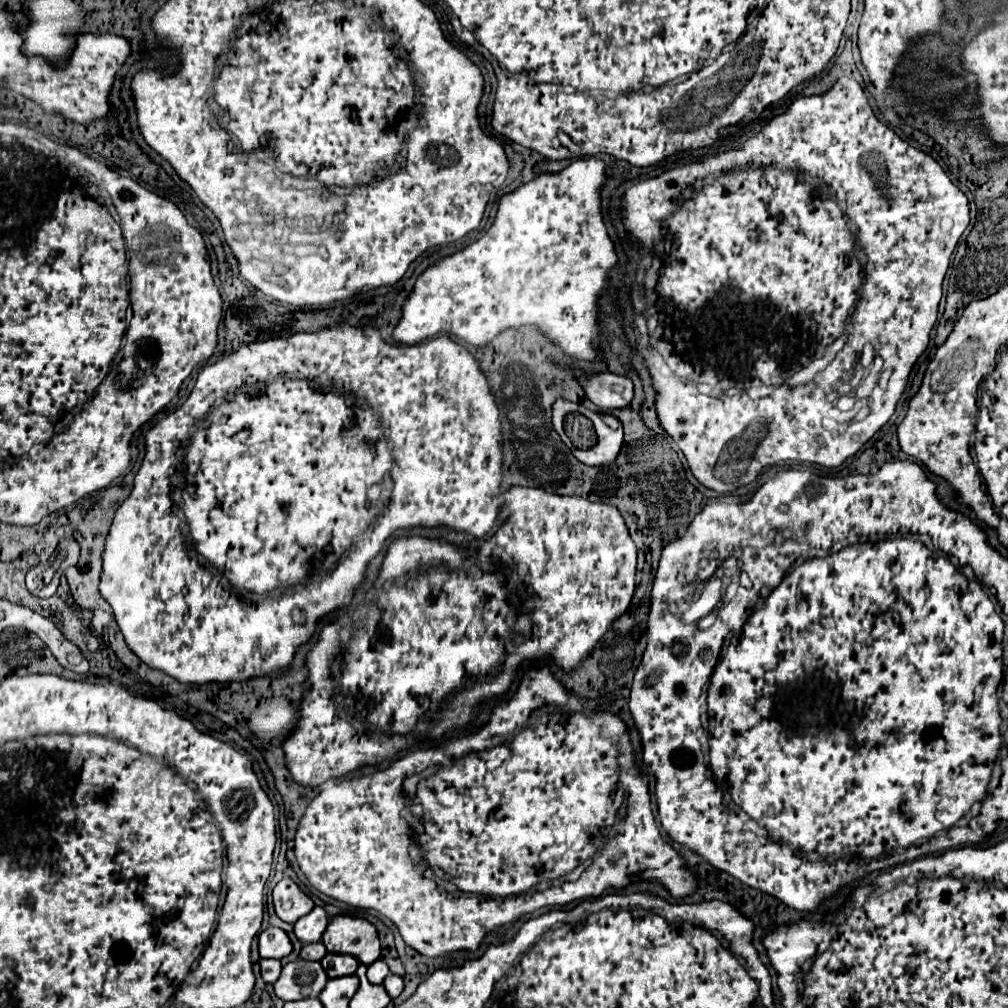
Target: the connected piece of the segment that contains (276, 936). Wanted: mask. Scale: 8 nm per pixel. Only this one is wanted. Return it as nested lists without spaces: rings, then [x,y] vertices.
[[[268,927],[266,931],[262,931],[258,937],[258,943],[260,943],[260,957],[282,959],[282,957],[290,955],[290,951],[292,951],[292,943],[290,943],[286,931],[282,931],[278,927]]]

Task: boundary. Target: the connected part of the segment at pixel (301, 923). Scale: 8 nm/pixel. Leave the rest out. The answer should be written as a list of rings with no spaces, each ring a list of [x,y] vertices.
[[[314,907],[308,915],[304,915],[294,923],[294,935],[302,943],[316,943],[322,939],[326,925],[328,925],[326,911],[322,907]]]

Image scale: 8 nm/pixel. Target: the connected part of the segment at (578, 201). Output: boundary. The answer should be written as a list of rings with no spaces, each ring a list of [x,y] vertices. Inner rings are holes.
[[[578,159],[572,165],[568,165],[564,171],[556,173],[556,175],[540,175],[534,181],[522,185],[520,189],[516,189],[510,195],[504,195],[500,199],[500,209],[496,215],[494,225],[490,227],[490,231],[480,237],[476,243],[464,247],[460,253],[454,253],[450,257],[444,257],[442,261],[438,261],[436,265],[428,267],[416,281],[414,291],[410,293],[410,297],[406,299],[404,307],[402,307],[402,319],[398,321],[398,325],[394,327],[394,341],[398,343],[420,343],[428,337],[434,337],[438,333],[454,333],[458,339],[476,345],[476,347],[484,347],[488,345],[500,331],[508,329],[508,327],[522,327],[522,325],[538,325],[538,329],[542,333],[546,333],[558,347],[564,349],[564,353],[568,357],[582,357],[586,361],[594,361],[600,353],[594,349],[594,341],[598,341],[598,323],[596,323],[596,297],[600,293],[600,289],[604,287],[604,279],[608,279],[608,273],[616,267],[618,257],[614,251],[614,245],[606,233],[606,227],[602,223],[602,213],[600,213],[600,189],[606,181],[604,175],[604,163],[600,159]]]

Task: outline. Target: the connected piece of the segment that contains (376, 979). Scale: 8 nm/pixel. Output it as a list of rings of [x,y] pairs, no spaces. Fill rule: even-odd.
[[[378,959],[378,961],[374,961],[372,965],[368,965],[366,977],[368,977],[370,983],[380,985],[380,983],[384,983],[384,979],[386,979],[388,973],[390,973],[390,971],[388,971],[388,965],[386,965],[382,959]]]

